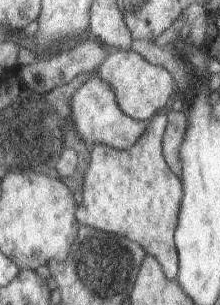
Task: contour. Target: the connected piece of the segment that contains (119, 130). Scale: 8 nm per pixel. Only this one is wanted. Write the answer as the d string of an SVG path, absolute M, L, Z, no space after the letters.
M96 72L92 80L88 80L88 84L78 88L72 110L76 114L78 132L90 144L108 144L116 150L126 150L126 148L132 148L148 128L146 120L132 120L128 114L120 110L120 104L116 102L116 96L112 92L112 84L106 82L104 76L100 76L100 72Z

